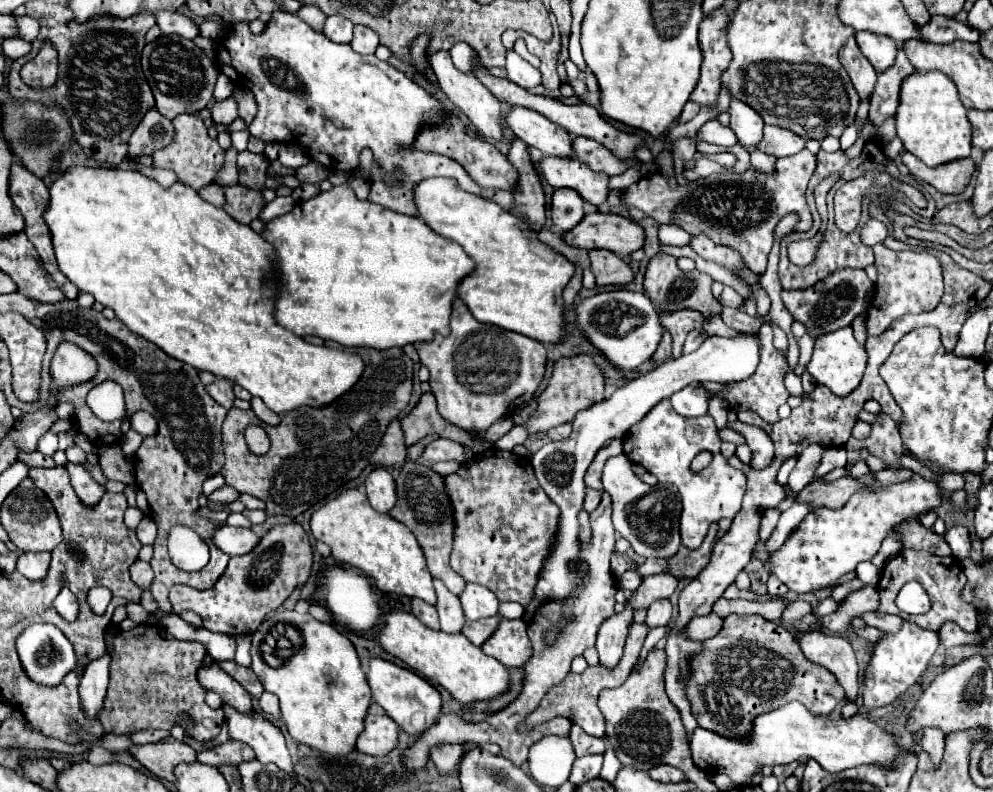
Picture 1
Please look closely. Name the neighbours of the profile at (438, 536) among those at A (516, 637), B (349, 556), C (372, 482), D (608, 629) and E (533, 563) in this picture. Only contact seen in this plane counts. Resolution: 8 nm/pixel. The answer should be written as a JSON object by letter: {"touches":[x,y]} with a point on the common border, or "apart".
{"A":"apart","B":{"touches":[416,541]},"C":{"touches":[396,492]},"D":"apart","E":{"touches":[452,532]}}

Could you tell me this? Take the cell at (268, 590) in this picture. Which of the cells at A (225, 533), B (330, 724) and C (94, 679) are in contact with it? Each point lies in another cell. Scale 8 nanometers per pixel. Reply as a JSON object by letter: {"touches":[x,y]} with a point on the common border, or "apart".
{"A":{"touches":[249,551]},"B":{"touches":[263,620]},"C":"apart"}

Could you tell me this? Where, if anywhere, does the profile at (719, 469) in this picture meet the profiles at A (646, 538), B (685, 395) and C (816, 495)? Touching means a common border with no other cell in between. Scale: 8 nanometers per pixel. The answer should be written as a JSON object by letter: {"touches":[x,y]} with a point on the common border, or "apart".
{"A":{"touches":[681,506]},"B":{"touches":[684,415]},"C":"apart"}

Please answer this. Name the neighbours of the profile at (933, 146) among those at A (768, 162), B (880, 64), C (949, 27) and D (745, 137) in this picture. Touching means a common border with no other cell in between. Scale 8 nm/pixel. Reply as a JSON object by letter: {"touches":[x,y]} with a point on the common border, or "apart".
{"A":"apart","B":"apart","C":"apart","D":"apart"}

